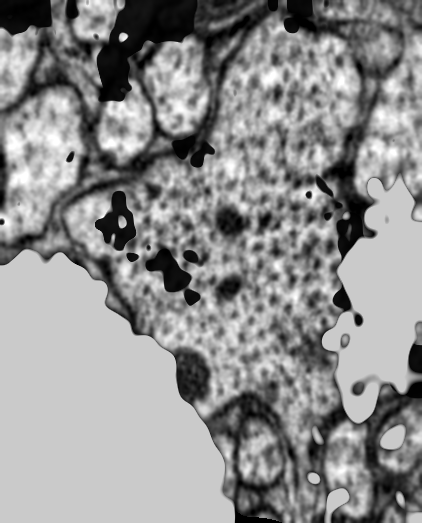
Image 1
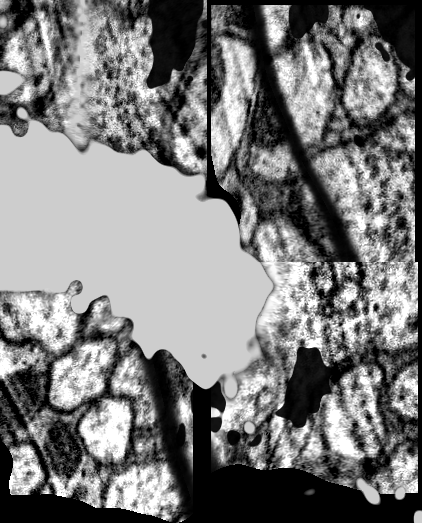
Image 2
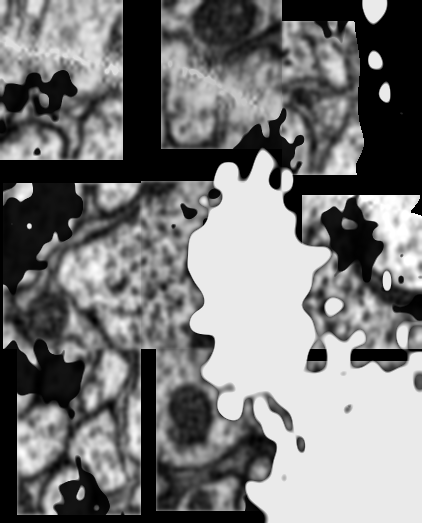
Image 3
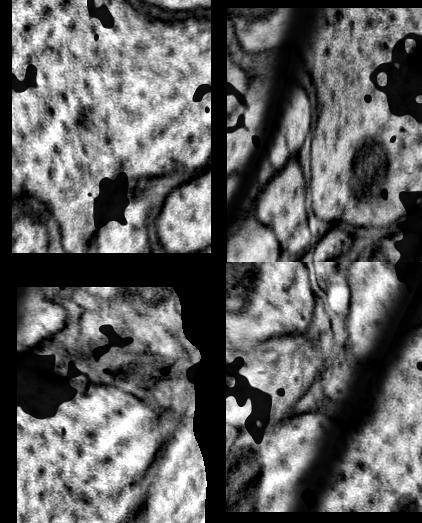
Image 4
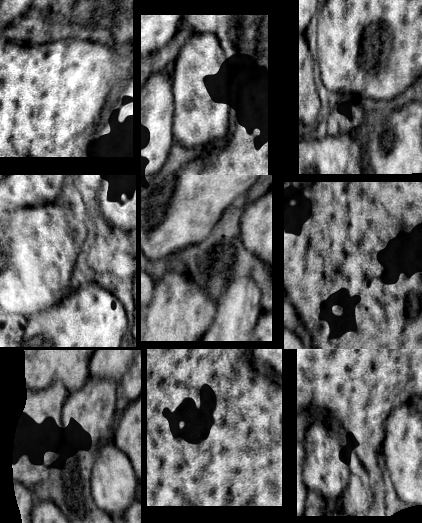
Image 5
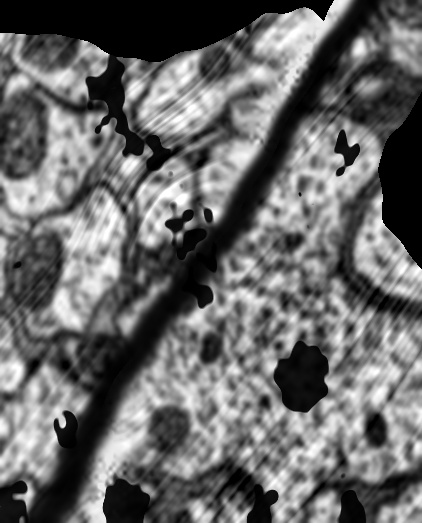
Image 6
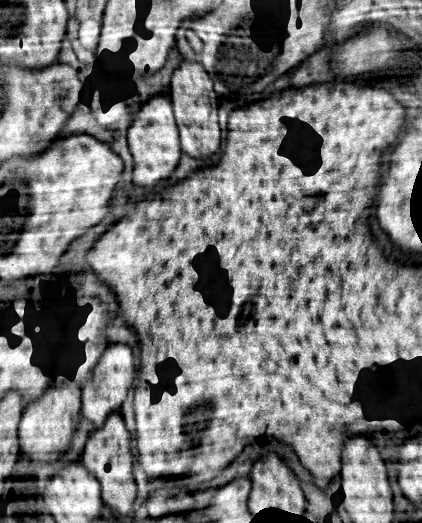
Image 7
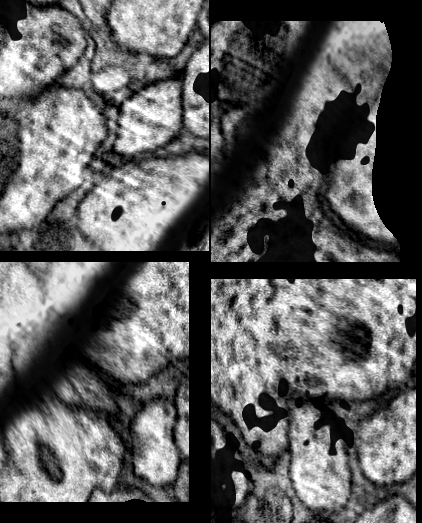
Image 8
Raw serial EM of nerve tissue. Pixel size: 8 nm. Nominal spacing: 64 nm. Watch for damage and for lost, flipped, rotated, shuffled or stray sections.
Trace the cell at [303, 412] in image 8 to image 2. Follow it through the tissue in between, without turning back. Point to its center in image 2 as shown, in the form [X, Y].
[357, 426]

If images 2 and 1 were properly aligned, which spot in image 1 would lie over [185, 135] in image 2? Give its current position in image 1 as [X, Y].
[366, 166]

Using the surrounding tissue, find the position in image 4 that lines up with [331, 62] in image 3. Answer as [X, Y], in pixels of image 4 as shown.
[165, 346]

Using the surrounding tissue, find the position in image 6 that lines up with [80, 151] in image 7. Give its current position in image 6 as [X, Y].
[99, 203]

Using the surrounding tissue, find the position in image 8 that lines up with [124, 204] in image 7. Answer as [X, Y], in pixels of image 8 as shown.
[102, 169]

